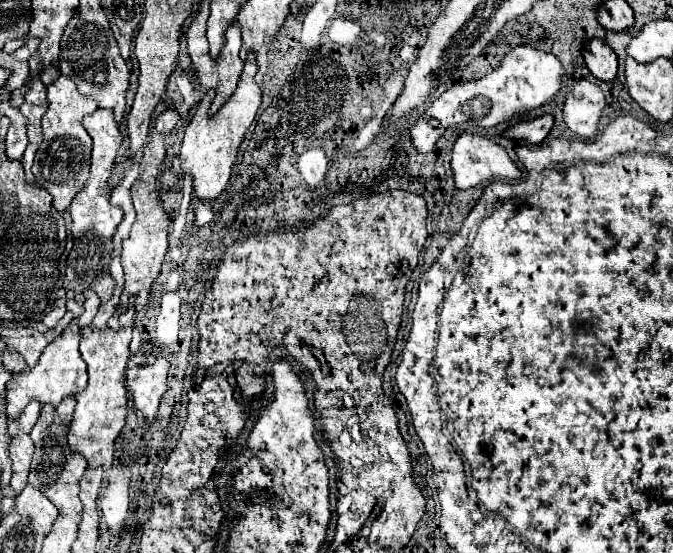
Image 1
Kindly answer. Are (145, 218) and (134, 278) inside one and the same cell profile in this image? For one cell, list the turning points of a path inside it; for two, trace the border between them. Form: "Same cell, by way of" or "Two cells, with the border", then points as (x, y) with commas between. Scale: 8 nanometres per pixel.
Same cell, by way of (137, 275)

